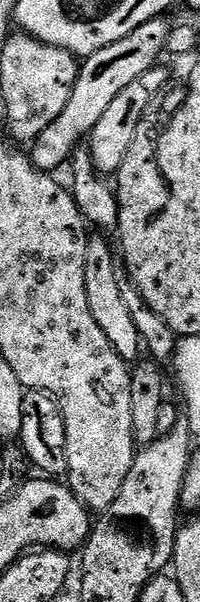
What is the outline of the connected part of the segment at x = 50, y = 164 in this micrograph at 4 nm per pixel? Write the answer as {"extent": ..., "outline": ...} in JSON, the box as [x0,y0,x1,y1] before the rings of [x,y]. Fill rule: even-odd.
{"extent":[31,17,171,171],"outline":[[[165,17],[151,19],[143,23],[143,27],[135,27],[135,31],[119,39],[119,43],[111,43],[111,47],[103,47],[103,51],[95,51],[80,62],[77,82],[71,91],[71,99],[67,99],[67,107],[63,107],[63,115],[59,115],[59,119],[55,119],[55,123],[51,123],[51,127],[32,142],[31,160],[36,169],[57,171],[53,169],[59,168],[64,161],[66,164],[78,148],[77,141],[84,142],[88,138],[95,123],[99,123],[109,104],[115,100],[115,95],[160,62],[157,60],[165,53],[171,28],[170,22],[167,22]]]}

